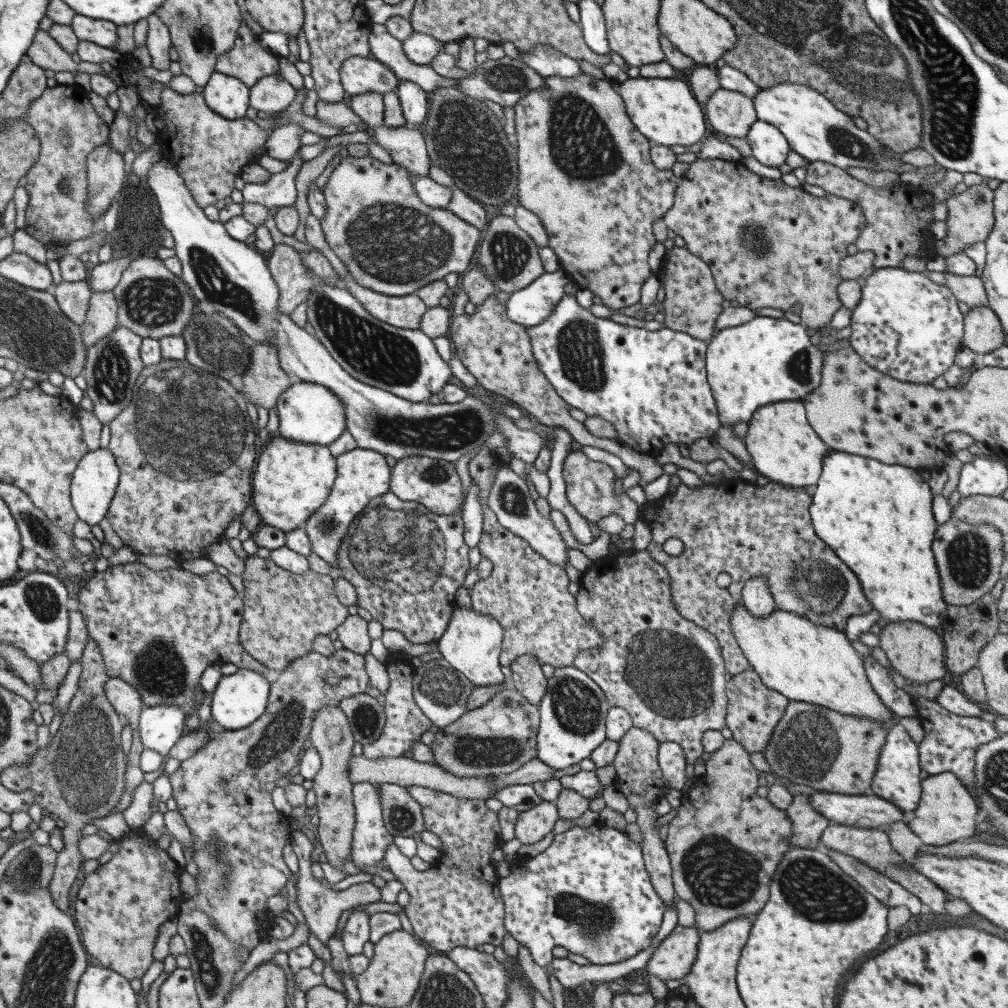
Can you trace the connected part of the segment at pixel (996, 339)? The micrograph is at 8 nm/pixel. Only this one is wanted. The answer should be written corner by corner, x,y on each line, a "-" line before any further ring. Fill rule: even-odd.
988,306
971,307
963,315
963,344
976,354
986,354
1000,348
1005,341
1000,319

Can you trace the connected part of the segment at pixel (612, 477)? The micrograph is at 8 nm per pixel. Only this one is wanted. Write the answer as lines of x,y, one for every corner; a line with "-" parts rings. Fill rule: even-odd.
578,448
573,449
563,462
565,495
568,502
589,522
600,521
609,514
618,514
625,524
636,522
639,507
626,490
616,495
616,473
604,462
592,461

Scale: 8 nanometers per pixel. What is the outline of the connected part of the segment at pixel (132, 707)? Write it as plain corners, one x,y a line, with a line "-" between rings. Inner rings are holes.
109,678
104,685
107,699
115,711
132,727
133,736
138,738
138,723
144,707
142,697
136,687
121,678

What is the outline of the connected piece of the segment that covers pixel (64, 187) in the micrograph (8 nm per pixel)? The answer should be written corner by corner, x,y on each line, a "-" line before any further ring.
56,85
32,101
26,124
39,136
41,148
37,162
26,174
29,203
25,210
25,227
30,236
45,246
57,242
85,240
102,225
85,211
88,194
87,158
96,147
108,144
109,127
96,114
88,100
89,88

